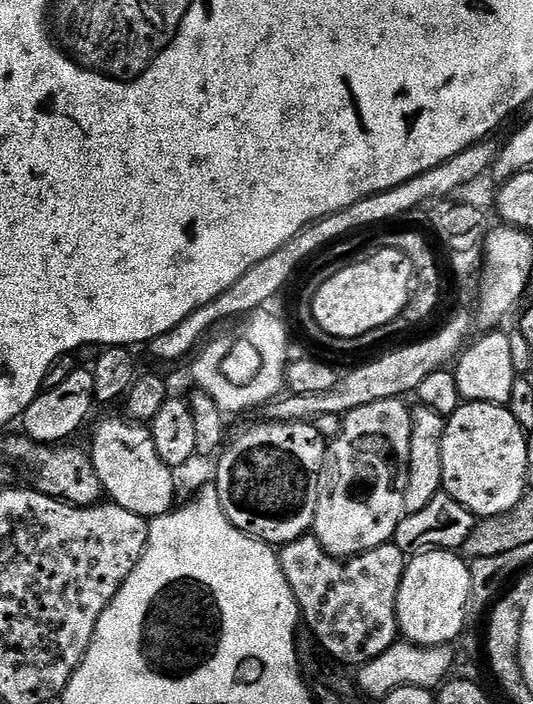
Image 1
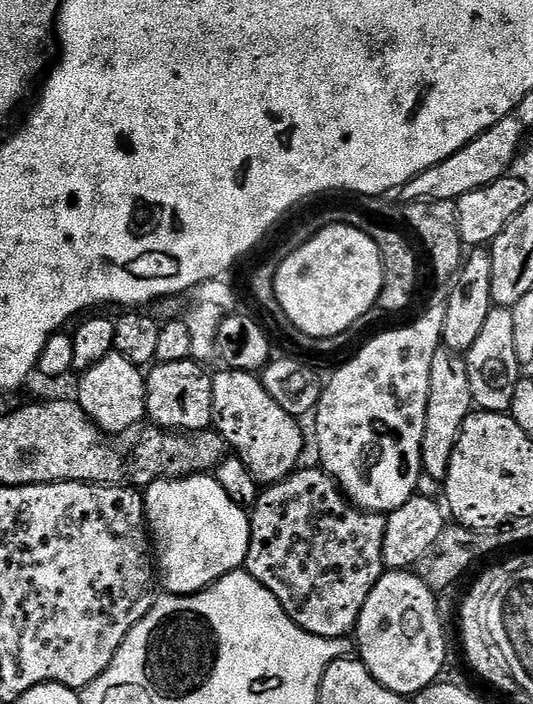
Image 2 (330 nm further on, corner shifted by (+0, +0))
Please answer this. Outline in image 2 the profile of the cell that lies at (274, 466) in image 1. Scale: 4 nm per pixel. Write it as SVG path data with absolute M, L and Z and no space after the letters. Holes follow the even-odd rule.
M220 370L220 373L212 376L212 393L212 422L215 431L220 433L229 449L248 467L257 484L277 484L297 471L301 463L300 455L304 452L301 421L286 414L286 410L282 410L282 406L278 406L278 402L266 394L264 381L257 373Z

